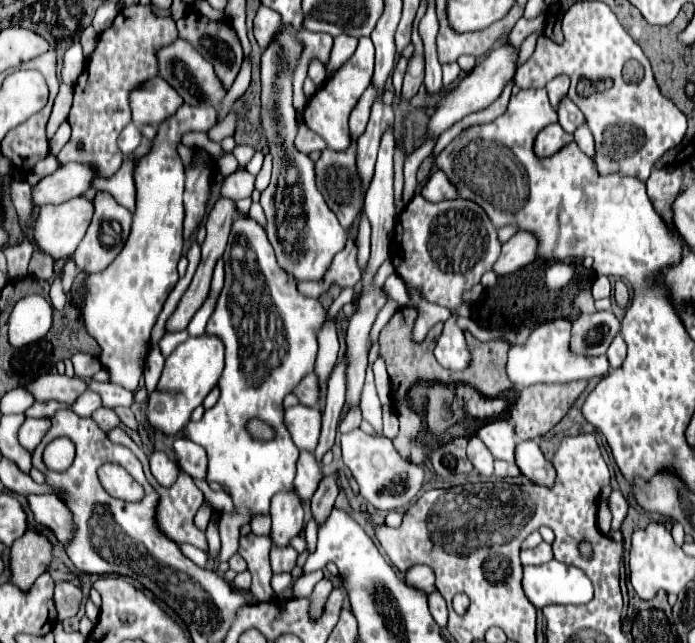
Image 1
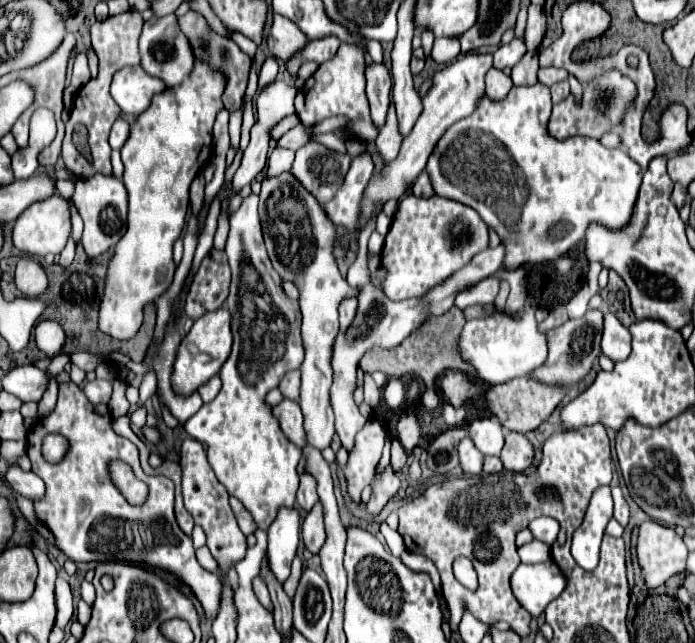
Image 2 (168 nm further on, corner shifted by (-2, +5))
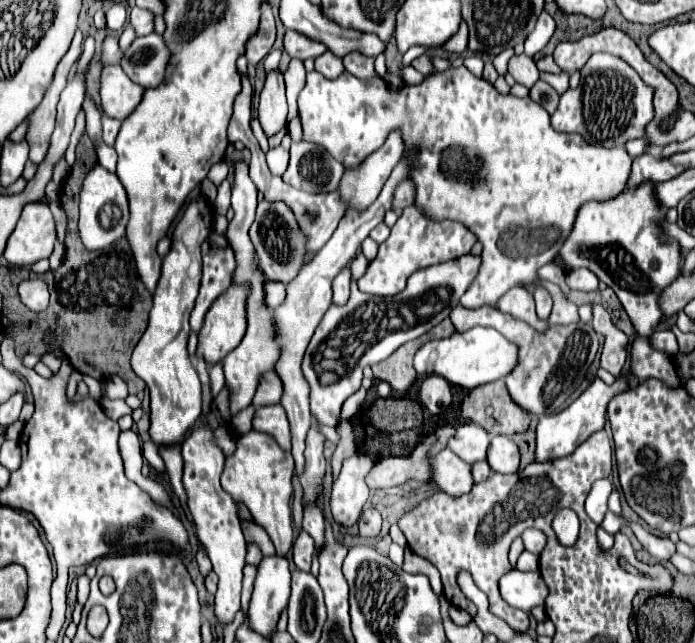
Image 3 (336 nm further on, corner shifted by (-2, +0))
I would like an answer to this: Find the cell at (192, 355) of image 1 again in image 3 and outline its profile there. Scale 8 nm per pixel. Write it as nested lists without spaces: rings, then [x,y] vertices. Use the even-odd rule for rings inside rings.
[[[232,283],[208,309],[204,329],[200,331],[198,337],[198,357],[204,357],[210,365],[222,361],[232,349],[236,349],[246,333],[246,299],[248,299],[248,289],[250,285],[246,283]]]

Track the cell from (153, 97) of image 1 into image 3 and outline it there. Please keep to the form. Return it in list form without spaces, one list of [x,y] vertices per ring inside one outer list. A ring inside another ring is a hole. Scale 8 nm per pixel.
[[[104,65],[100,75],[100,105],[108,117],[124,119],[140,103],[144,89],[122,73],[120,65]]]

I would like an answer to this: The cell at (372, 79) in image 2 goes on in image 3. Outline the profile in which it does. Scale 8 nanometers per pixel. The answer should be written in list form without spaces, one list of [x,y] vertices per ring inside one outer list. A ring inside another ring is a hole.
[[[352,51],[344,57],[344,67],[348,73],[356,75],[358,79],[370,79],[376,75],[374,71],[374,59],[358,53],[358,51]]]

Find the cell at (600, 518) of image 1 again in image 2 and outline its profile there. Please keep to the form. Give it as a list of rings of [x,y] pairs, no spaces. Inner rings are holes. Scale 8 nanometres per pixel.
[[[600,486],[590,500],[584,522],[574,532],[572,556],[584,570],[594,570],[600,560],[600,542],[606,530],[606,524],[612,518],[612,494],[610,486]]]

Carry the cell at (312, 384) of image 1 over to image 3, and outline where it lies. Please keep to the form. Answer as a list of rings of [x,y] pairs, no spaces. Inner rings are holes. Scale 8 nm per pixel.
[[[266,371],[260,377],[260,385],[256,387],[256,395],[252,399],[252,405],[254,407],[262,407],[262,405],[280,403],[280,393],[282,393],[280,377],[276,377],[274,371]]]

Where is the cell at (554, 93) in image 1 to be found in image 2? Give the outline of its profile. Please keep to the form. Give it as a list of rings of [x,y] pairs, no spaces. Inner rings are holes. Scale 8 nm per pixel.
[[[540,68],[540,72],[538,72],[538,80],[546,86],[552,86],[566,78],[568,78],[568,72],[564,68]]]

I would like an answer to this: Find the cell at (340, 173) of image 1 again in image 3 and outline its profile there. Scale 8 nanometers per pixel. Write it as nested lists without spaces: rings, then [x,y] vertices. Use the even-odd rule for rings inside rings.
[[[300,141],[290,145],[290,165],[282,179],[300,191],[328,193],[336,191],[342,173],[344,167],[322,145]]]

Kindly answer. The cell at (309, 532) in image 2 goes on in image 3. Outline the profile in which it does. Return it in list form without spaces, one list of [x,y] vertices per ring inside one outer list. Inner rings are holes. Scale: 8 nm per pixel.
[[[302,531],[292,547],[292,561],[300,571],[310,571],[310,561],[314,557],[314,549],[312,549],[312,539]]]

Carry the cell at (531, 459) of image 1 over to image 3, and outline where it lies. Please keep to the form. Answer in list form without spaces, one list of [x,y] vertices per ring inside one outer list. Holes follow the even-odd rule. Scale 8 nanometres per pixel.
[[[504,435],[492,437],[486,461],[496,473],[518,473],[520,453],[516,443]]]

